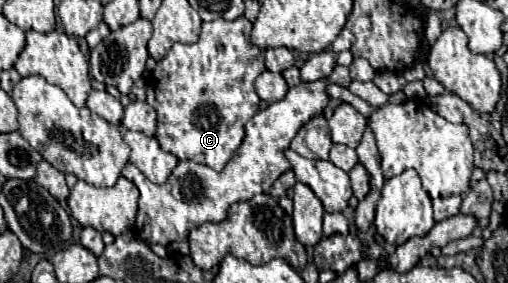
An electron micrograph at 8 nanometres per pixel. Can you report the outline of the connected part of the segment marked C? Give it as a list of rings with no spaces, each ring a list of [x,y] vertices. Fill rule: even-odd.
[[[241,16],[233,22],[223,18],[213,22],[203,22],[201,36],[195,44],[173,44],[163,60],[157,62],[157,68],[151,72],[151,90],[153,90],[153,108],[157,112],[157,132],[165,152],[175,154],[179,160],[193,160],[197,164],[205,164],[213,170],[221,170],[239,148],[245,136],[245,124],[259,110],[259,96],[253,88],[255,78],[265,70],[263,50],[251,46],[249,42],[251,22]]]

